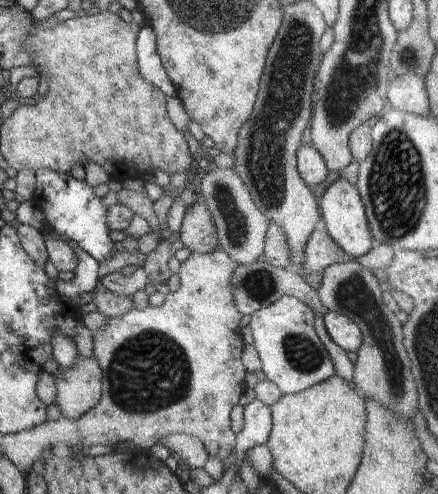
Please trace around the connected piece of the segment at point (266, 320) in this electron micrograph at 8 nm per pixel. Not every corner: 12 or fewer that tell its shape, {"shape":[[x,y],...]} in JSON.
{"shape":[[283,296],[249,326],[283,394],[335,375],[312,309]]}

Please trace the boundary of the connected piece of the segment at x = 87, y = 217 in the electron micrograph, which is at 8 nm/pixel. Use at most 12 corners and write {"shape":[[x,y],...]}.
{"shape":[[35,170],[36,208],[98,264],[115,251],[85,180]]}

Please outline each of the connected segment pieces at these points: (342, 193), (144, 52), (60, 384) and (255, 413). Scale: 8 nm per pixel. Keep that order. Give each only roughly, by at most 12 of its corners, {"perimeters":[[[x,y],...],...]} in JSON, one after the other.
{"perimeters":[[[339,177],[320,198],[322,226],[356,259],[376,245],[358,189]],[[150,26],[139,29],[136,64],[146,84],[167,98],[176,88],[156,52]],[[96,357],[76,358],[54,377],[55,404],[66,418],[94,408],[102,396]],[[258,399],[244,407],[236,452],[266,445],[270,407]]]}

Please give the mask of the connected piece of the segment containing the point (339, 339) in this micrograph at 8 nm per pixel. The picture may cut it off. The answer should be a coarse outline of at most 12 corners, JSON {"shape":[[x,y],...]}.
{"shape":[[326,311],[324,328],[344,352],[357,353],[362,331],[342,312]]}

